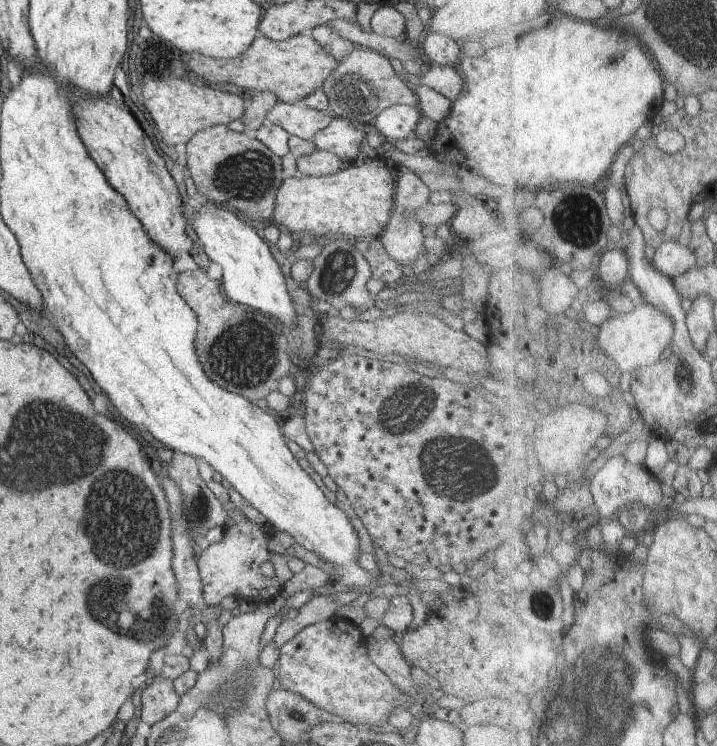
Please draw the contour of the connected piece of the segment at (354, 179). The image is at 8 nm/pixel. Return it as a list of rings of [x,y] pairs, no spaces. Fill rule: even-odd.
[[[370,155],[366,162],[351,164],[349,168],[339,169],[335,173],[322,176],[304,176],[295,174],[292,178],[287,175],[278,188],[273,220],[278,227],[287,227],[290,232],[300,239],[312,236],[347,237],[353,241],[379,238],[390,222],[392,209],[395,207],[394,195],[398,172],[386,162],[385,158]]]

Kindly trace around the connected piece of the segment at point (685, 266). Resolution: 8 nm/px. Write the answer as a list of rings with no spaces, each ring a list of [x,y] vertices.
[[[667,241],[656,250],[654,263],[664,274],[677,279],[696,267],[698,256],[689,246],[678,241]]]

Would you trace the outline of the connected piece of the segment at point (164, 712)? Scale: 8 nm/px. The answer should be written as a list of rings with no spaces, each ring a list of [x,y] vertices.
[[[156,676],[150,685],[146,685],[141,695],[142,722],[154,726],[176,710],[180,698],[172,680]]]

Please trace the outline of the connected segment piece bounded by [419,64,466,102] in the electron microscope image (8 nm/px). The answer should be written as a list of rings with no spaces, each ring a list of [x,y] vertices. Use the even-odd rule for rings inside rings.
[[[432,64],[430,70],[425,75],[420,76],[419,82],[434,88],[436,92],[446,96],[452,102],[458,98],[458,94],[466,86],[464,78],[454,69],[454,66],[449,67],[438,64]]]

